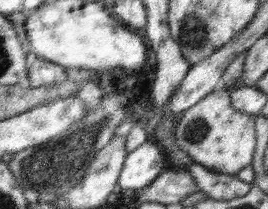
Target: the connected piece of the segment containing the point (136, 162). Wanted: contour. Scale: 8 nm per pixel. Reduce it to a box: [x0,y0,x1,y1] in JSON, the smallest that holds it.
[118,140,166,190]

